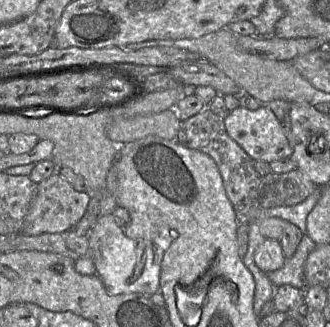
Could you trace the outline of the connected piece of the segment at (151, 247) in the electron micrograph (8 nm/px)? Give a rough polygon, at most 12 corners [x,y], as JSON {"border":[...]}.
{"border":[[112,214],[89,234],[110,295],[158,292],[162,258],[178,236],[126,236]]}

